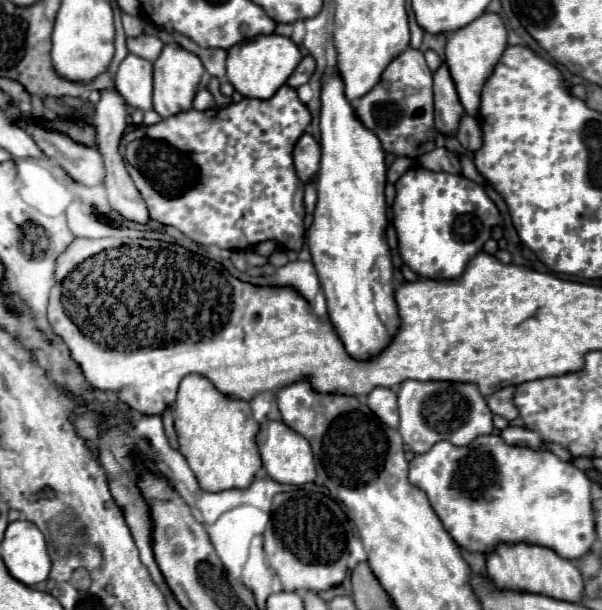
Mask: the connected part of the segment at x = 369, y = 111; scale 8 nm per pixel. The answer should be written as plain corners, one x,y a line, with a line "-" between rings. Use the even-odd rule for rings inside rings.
408,47
404,53
392,59
380,81
386,81
386,87
382,83
376,83
364,97
354,101
360,121
364,121
364,125
378,135
386,151
392,151
396,155
408,155
414,159
426,151
432,151
436,141
432,71
424,61
424,53
420,49

